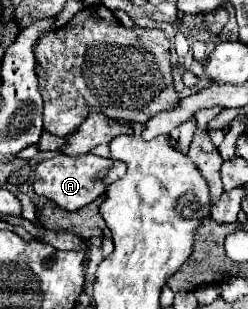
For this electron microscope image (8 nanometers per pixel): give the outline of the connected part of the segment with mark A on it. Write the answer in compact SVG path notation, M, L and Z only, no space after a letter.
M86 153L86 155L78 155L78 157L68 157L68 155L56 155L52 159L44 159L36 165L34 169L34 191L46 199L50 199L52 203L56 203L60 209L66 209L66 211L76 211L88 203L92 203L94 199L98 199L104 191L104 181L94 181L94 175L100 171L100 169L106 169L110 167L108 171L108 177L106 179L116 179L116 177L122 177L124 175L124 165L116 163L116 161L108 161L108 159L102 159L102 157L96 157L92 153Z

